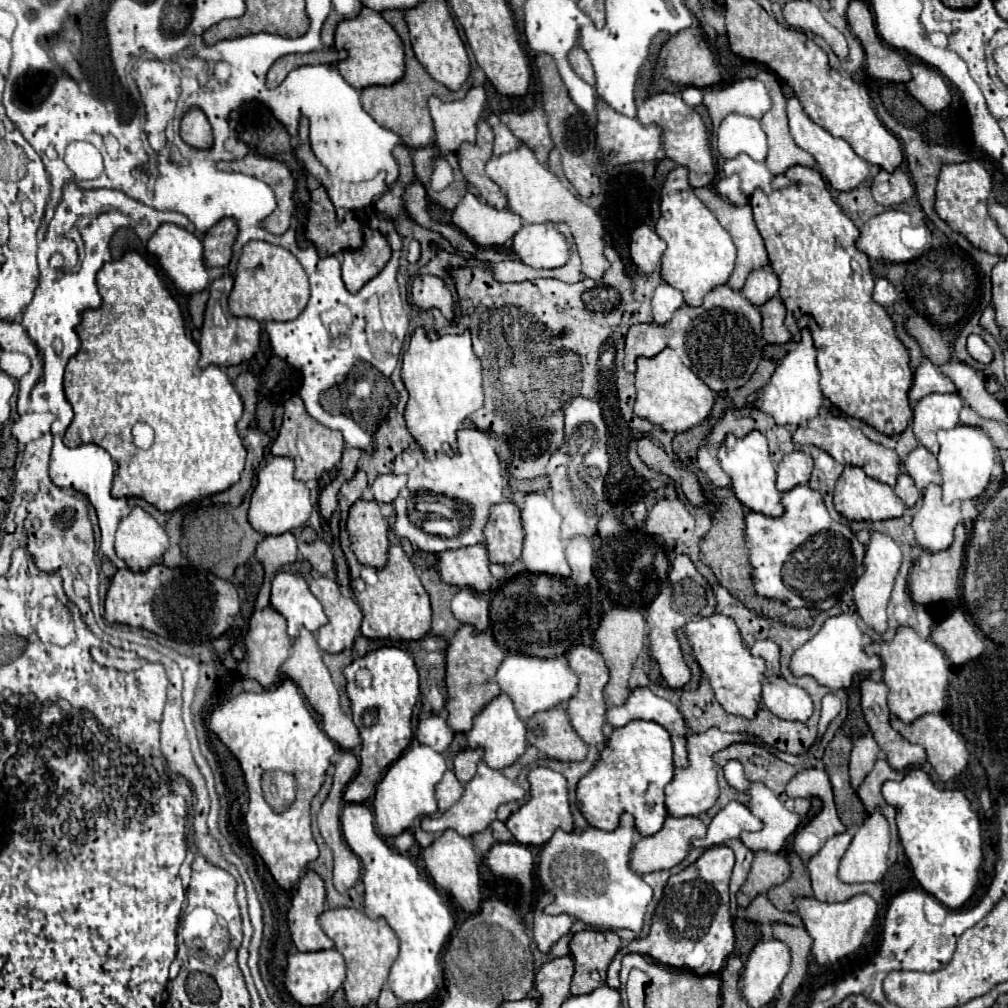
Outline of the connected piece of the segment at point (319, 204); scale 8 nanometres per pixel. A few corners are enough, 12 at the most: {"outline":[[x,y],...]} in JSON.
{"outline":[[312,192],[306,238],[320,256],[358,249],[354,213],[338,221],[328,192]]}

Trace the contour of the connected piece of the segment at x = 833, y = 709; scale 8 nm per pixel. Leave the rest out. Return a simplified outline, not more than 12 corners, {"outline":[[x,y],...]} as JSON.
{"outline":[[826,694],[820,714],[820,736],[828,724],[840,714],[840,700]]}

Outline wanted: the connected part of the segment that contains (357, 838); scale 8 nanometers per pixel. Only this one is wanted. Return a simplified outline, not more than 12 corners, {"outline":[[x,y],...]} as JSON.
{"outline":[[364,804],[342,832],[364,866],[364,910],[400,940],[388,986],[426,1000],[454,918]]}

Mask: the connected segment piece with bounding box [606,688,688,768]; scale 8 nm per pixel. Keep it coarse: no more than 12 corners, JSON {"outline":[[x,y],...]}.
{"outline":[[650,688],[632,690],[606,714],[620,728],[632,720],[662,724],[674,744],[674,766],[688,766],[686,720]]}

